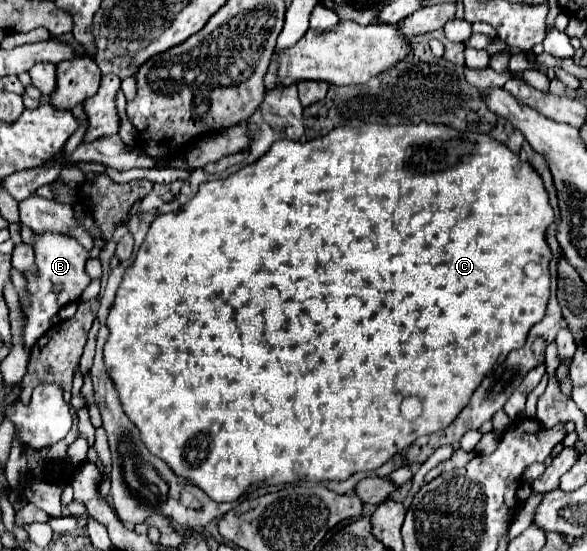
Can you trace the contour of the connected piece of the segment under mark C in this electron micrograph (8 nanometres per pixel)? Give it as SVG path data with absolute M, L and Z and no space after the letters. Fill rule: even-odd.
M366 122L366 126L360 126L360 128L342 126L338 130L332 130L330 134L324 134L324 136L318 136L318 138L306 140L306 142L278 140L258 162L240 168L238 172L230 174L224 180L214 180L214 182L202 184L198 194L186 206L178 212L160 214L152 220L146 240L142 242L132 266L124 272L122 282L120 282L118 292L116 292L116 300L114 300L110 314L106 318L106 326L110 330L110 336L104 344L104 366L106 366L110 380L116 386L122 410L126 412L130 422L140 430L140 438L142 438L144 446L148 448L148 452L162 458L176 476L186 478L194 486L202 488L214 502L236 502L242 494L248 494L248 492L262 488L262 486L292 484L298 480L308 480L308 482L346 480L354 472L360 472L360 470L376 470L378 466L388 462L392 456L396 456L398 452L408 448L416 438L420 438L424 434L432 434L436 430L444 430L456 418L456 414L462 410L462 406L466 406L466 402L470 402L470 394L480 386L482 378L490 370L493 370L494 366L504 362L512 350L518 350L524 346L528 330L536 322L540 322L544 312L546 312L546 302L550 296L548 262L550 262L552 254L550 254L550 248L544 240L544 232L554 220L554 210L548 204L548 194L546 194L542 180L536 174L536 170L528 162L520 162L518 154L514 154L506 146L486 138L484 134L476 134L476 132L460 134L460 132L450 130L446 126L430 126L426 122L414 124L414 126L382 126L382 124ZM406 396L418 396L424 402L424 412L416 420L406 420L400 414L400 402Z

